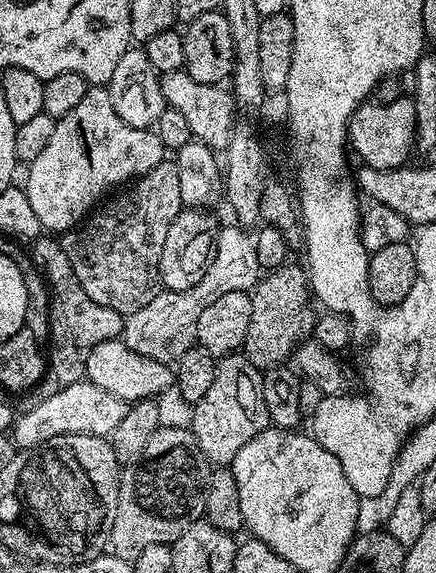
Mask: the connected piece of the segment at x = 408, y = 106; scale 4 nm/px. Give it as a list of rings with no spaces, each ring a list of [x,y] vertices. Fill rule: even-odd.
[[[413,97],[392,100],[392,104],[380,104],[367,100],[356,108],[350,117],[348,146],[362,157],[365,165],[377,170],[395,170],[411,161],[410,153],[416,150],[416,104]]]

